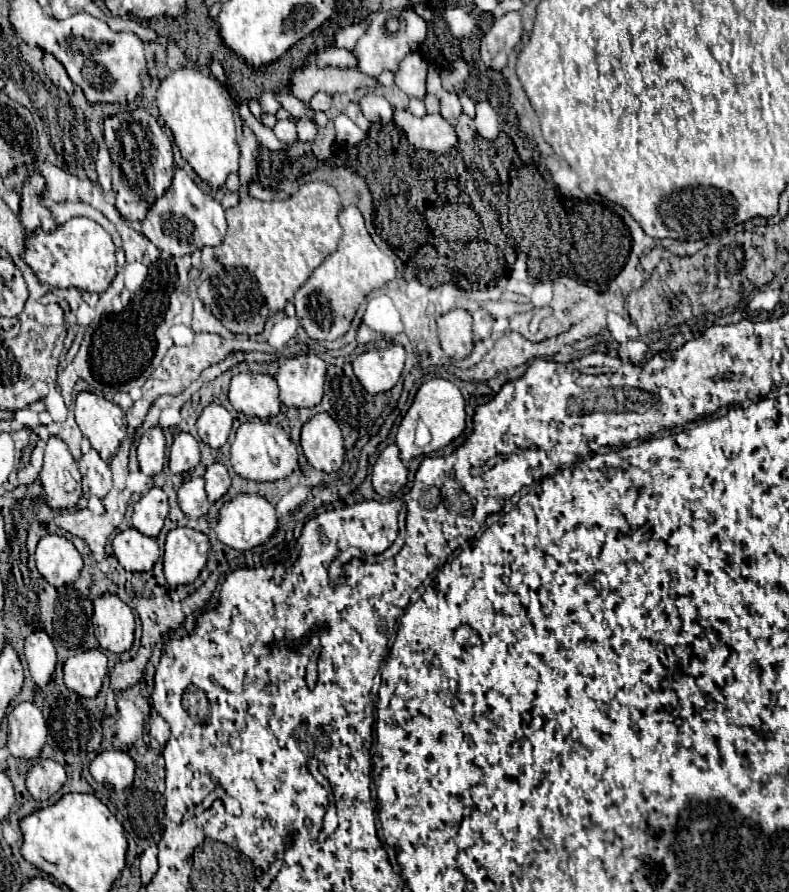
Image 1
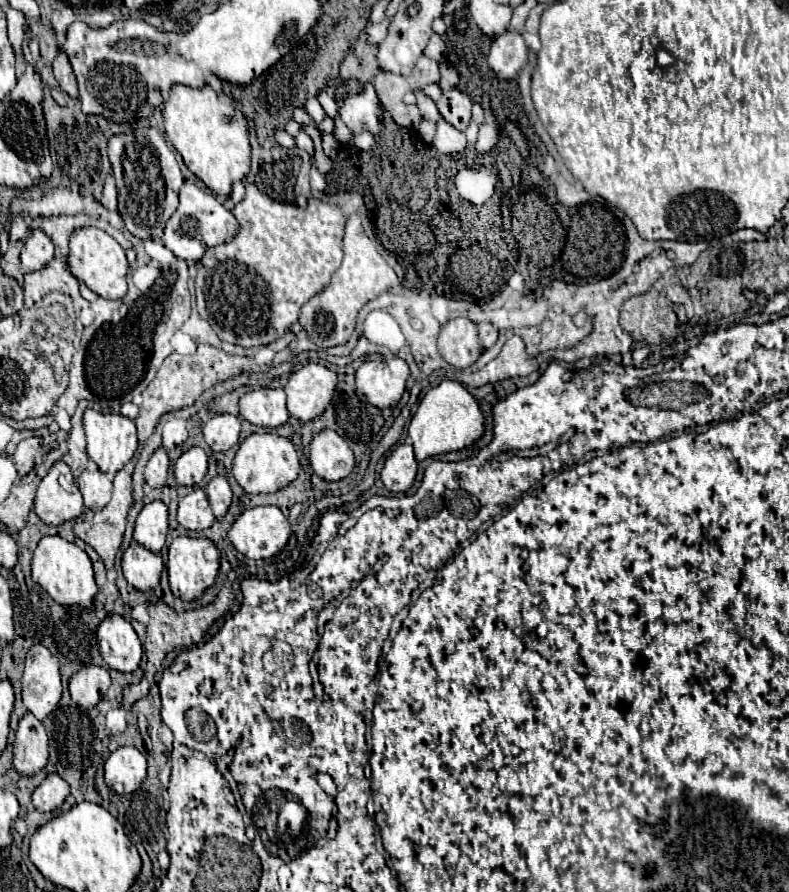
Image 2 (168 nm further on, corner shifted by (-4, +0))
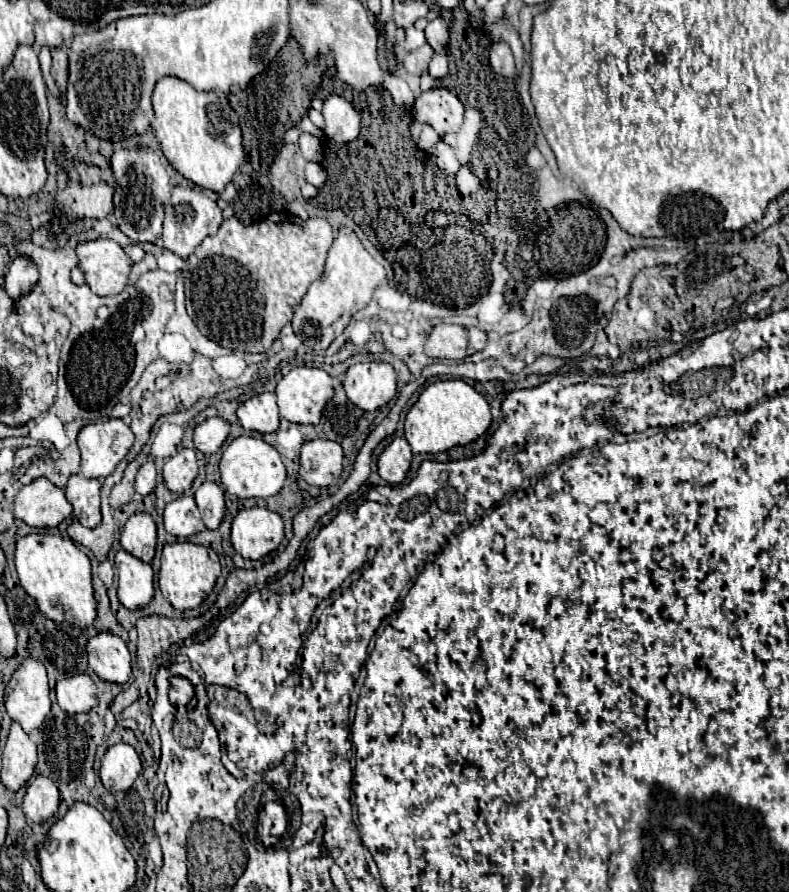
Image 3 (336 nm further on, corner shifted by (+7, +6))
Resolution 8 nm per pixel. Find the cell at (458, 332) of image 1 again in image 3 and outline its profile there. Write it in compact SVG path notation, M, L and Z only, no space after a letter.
M439 324L431 330L425 352L435 360L463 360L467 356L467 328L457 324Z

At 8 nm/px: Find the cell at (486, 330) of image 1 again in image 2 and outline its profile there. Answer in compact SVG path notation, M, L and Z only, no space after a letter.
M480 322L478 324L478 336L480 336L482 348L490 348L490 346L494 346L494 342L498 338L498 330L490 322Z

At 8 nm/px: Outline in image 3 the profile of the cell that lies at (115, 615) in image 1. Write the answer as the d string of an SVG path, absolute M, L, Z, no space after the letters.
M109 632L93 636L87 644L89 666L93 672L107 682L125 684L131 676L131 654L125 642Z

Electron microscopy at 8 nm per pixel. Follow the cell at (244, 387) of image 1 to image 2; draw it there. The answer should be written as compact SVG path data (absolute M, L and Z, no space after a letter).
M258 388L240 398L240 416L256 426L276 428L288 420L286 394L282 388Z

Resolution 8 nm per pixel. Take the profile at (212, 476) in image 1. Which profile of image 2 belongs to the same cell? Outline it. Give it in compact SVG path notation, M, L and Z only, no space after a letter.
M214 476L210 480L210 484L206 486L206 494L208 494L208 500L210 500L210 506L212 506L212 512L216 518L222 518L232 502L232 488L228 484L228 480L224 476Z

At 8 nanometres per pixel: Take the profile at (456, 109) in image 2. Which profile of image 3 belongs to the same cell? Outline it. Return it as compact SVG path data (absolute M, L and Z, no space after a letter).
M447 88L423 92L413 104L413 118L417 122L433 126L439 136L447 132L457 132L463 124L463 114L465 108L461 100Z

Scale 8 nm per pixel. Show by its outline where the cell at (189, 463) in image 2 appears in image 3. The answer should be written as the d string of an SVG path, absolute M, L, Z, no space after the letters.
M179 450L163 466L163 480L169 492L183 494L197 478L197 458L193 450Z

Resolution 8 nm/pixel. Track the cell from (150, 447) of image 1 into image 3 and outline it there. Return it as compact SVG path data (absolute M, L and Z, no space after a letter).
M147 460L139 472L137 472L137 480L135 480L135 490L141 494L141 496L147 496L155 490L155 478L157 478L157 472L155 472L155 464L153 460Z

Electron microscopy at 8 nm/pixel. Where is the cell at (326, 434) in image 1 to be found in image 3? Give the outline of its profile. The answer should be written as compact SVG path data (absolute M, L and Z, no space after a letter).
M311 440L303 444L299 476L317 488L337 482L343 472L343 448L331 440Z

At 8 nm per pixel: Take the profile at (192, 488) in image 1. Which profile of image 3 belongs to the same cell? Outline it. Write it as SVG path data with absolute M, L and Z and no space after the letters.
M183 496L179 500L169 502L165 506L163 522L165 522L165 530L177 538L189 538L205 530L193 496Z

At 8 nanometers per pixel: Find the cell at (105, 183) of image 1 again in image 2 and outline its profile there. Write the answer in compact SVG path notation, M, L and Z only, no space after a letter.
M110 174L104 182L104 196L102 196L102 204L108 208L108 210L116 210L116 182L114 182L114 176Z

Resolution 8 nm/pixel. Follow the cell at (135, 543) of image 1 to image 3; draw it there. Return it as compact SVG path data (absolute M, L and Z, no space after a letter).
M119 550L115 558L115 568L119 576L119 588L117 588L119 602L127 610L145 608L155 594L151 564L145 564L139 558L131 556L129 552Z

